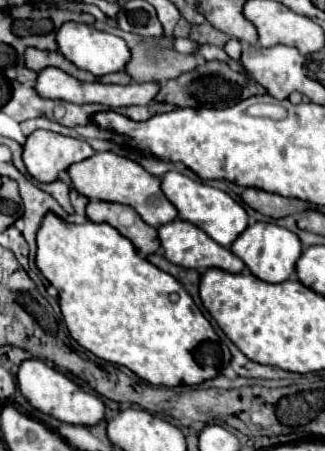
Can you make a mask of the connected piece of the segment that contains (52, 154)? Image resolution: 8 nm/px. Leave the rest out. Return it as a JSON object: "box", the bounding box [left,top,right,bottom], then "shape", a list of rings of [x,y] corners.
{"box":[23,131,95,183],"shape":[[[35,131],[23,145],[27,171],[41,183],[53,183],[73,163],[89,159],[95,151],[83,139],[63,137],[53,131]]]}

